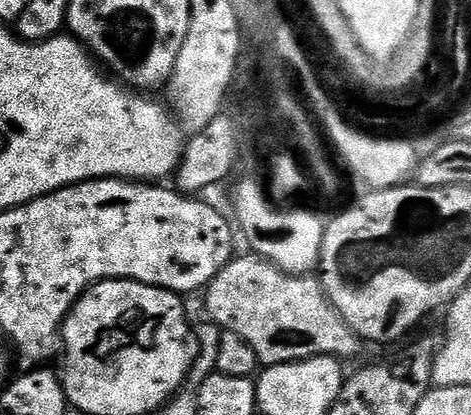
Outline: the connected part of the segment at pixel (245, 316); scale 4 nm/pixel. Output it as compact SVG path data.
M232 256L231 262L212 279L205 290L207 313L220 330L236 333L253 347L260 366L284 365L290 361L308 361L310 357L338 357L346 359L358 351L360 338L347 326L345 319L331 306L327 292L323 290L322 280L315 275L287 273L277 268L272 261L264 257Z

